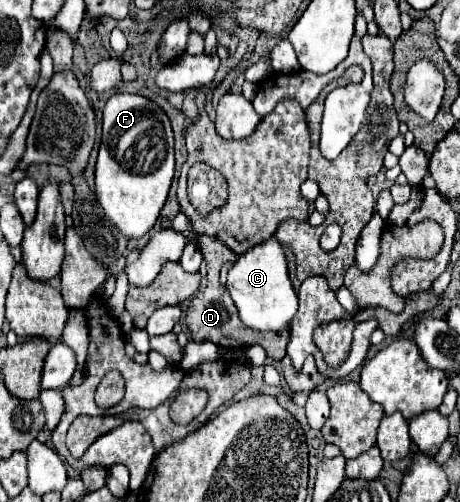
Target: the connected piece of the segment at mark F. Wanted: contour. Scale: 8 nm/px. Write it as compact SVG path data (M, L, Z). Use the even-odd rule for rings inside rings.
M114 94L104 106L104 132L96 162L96 196L106 216L128 238L148 234L174 178L174 138L160 106L138 94Z

